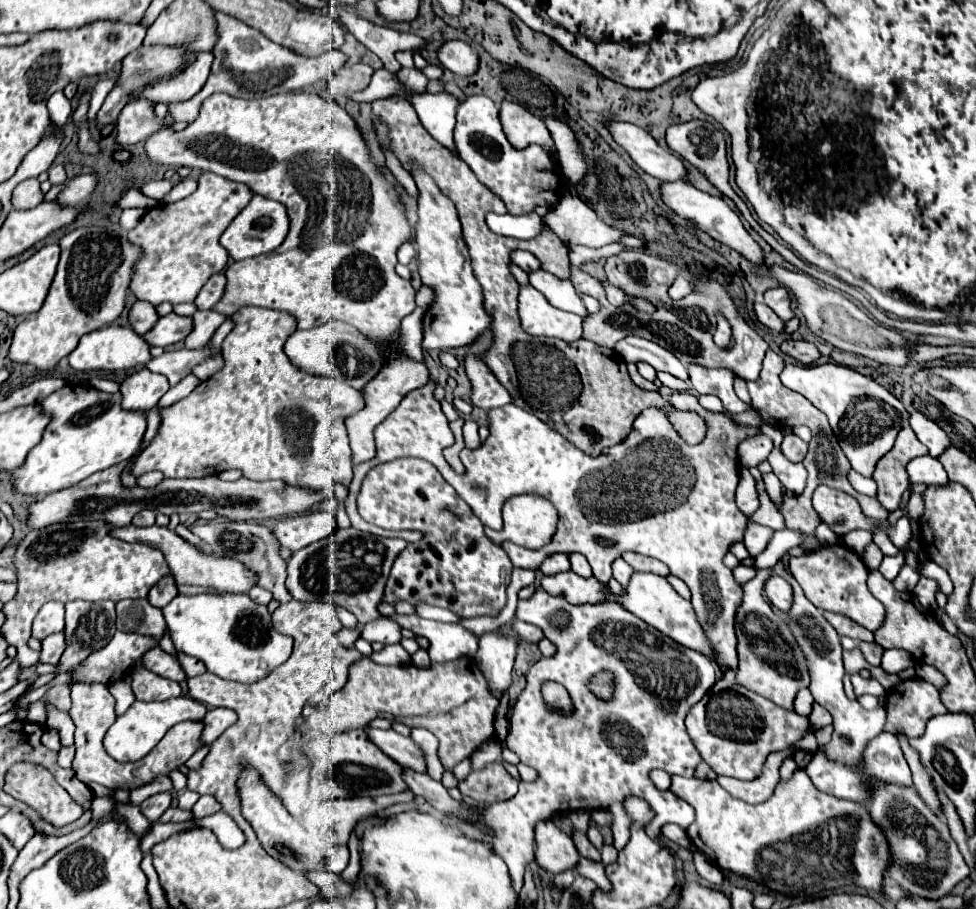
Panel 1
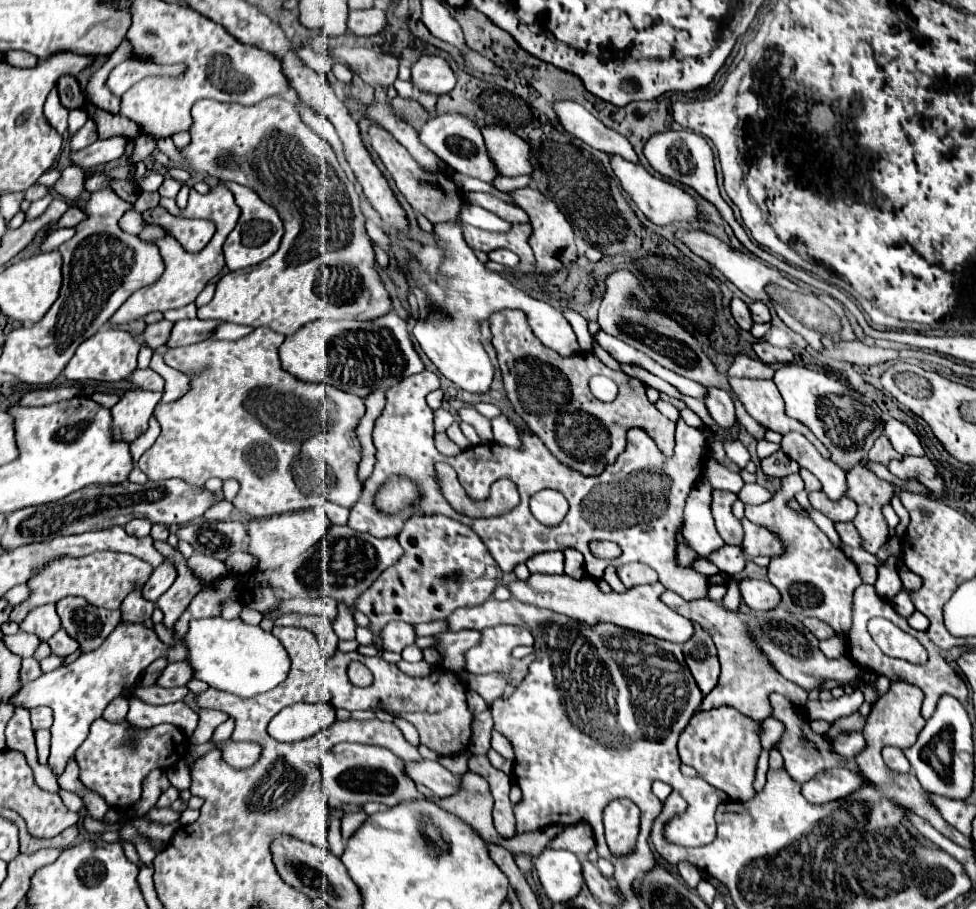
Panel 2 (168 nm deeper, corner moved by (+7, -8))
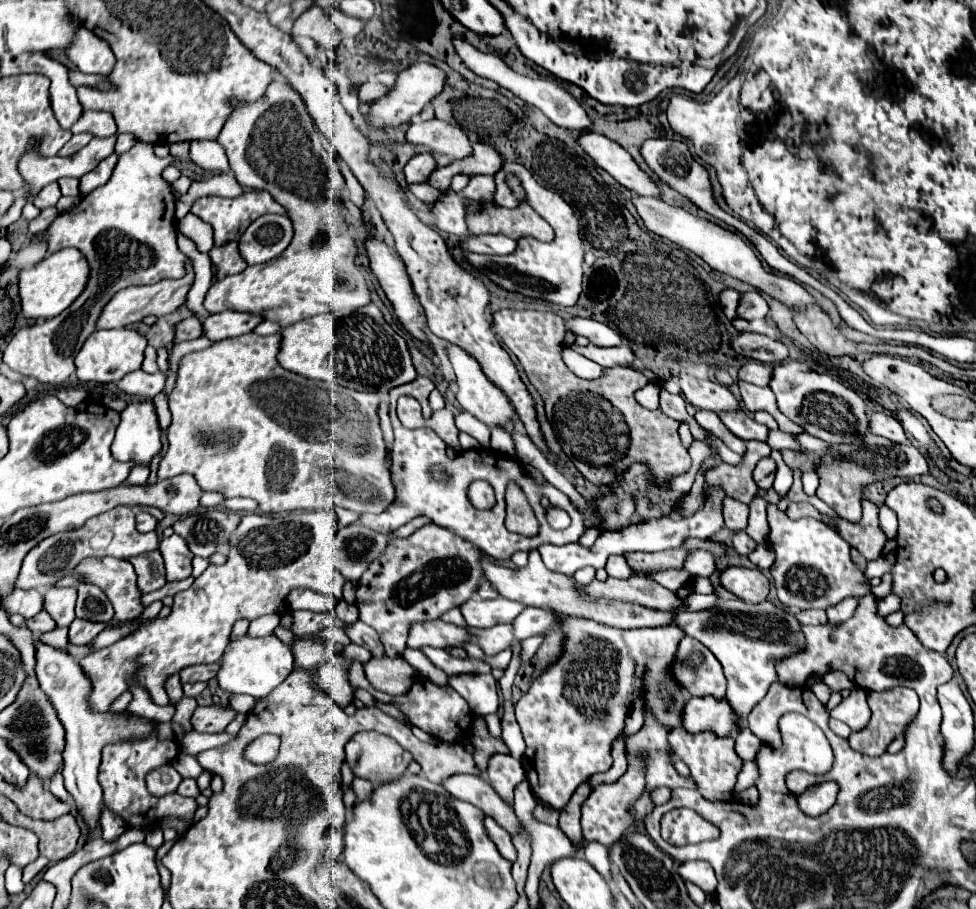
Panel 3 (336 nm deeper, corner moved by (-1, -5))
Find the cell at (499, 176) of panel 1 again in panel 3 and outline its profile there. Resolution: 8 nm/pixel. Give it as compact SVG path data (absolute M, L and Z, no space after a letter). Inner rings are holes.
M413 120L407 130L407 140L413 144L423 144L435 152L441 152L453 160L463 160L473 154L471 140L459 124L449 124L445 120Z

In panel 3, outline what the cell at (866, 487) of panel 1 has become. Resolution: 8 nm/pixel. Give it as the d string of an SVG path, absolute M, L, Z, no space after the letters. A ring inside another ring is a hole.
M771 430L767 444L769 444L771 448L779 448L779 450L793 450L793 452L799 452L799 450L801 450L797 438L795 438L793 434L781 432L781 430Z

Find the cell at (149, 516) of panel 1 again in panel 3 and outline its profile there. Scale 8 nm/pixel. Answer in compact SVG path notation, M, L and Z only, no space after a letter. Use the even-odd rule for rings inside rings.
M137 512L137 530L139 530L141 534L155 530L155 526L157 526L155 516L151 516L149 512Z

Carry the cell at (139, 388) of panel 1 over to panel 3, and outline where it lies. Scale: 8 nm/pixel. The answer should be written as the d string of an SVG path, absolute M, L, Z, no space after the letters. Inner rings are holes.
M153 400L127 404L111 446L113 456L121 462L133 460L135 464L149 464L159 450L161 430Z

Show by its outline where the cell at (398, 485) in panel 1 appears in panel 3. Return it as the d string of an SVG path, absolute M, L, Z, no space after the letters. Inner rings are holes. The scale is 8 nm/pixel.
M435 522L425 524L409 538L393 540L357 582L359 620L377 630L387 656L401 656L407 624L441 618L441 614L465 604L477 592L483 580L483 558L487 556L481 548Z

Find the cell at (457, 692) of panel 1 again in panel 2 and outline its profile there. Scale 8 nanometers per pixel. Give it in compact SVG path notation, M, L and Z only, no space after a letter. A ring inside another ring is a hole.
M335 651L333 657L325 659L323 669L319 669L319 679L331 691L331 705L335 709L347 709L347 711L383 709L383 711L391 711L395 715L401 715L403 719L407 719L409 723L415 725L421 743L431 747L437 755L453 755L453 753L465 751L471 743L473 715L467 709L465 687L455 673L437 669L427 677L413 679L413 677L401 673L397 669L397 665L387 663L379 655L377 657L363 657L357 651L351 651L351 653ZM351 661L359 661L371 669L371 673L375 677L371 687L361 689L361 687L355 687L347 679L347 667ZM467 739L469 739L469 743L465 743Z

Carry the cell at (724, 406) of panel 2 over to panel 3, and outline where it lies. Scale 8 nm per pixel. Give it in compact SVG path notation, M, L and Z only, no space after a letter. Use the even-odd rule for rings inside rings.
M731 410L731 412L721 412L719 416L723 420L723 424L741 440L759 440L767 439L769 429L761 424L757 424L751 416L747 416L747 412L743 410Z

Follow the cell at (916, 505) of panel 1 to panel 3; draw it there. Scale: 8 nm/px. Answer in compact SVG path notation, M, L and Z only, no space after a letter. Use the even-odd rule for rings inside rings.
M885 504L879 510L879 524L881 524L881 528L883 528L883 532L887 534L889 540L897 536L897 514Z

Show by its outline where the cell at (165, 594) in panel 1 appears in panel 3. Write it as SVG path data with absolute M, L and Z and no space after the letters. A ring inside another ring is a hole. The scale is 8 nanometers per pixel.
M173 534L169 538L163 538L159 550L165 560L167 582L175 582L191 576L193 552L189 550L187 542L181 536Z

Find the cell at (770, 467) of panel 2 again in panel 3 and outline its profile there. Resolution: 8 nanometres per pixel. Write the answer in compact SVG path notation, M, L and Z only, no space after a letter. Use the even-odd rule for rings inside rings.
M763 458L763 460L757 464L757 468L755 468L755 472L753 472L753 478L755 478L755 482L757 482L759 488L771 488L773 478L775 478L775 472L777 472L775 460L773 460L773 458Z

